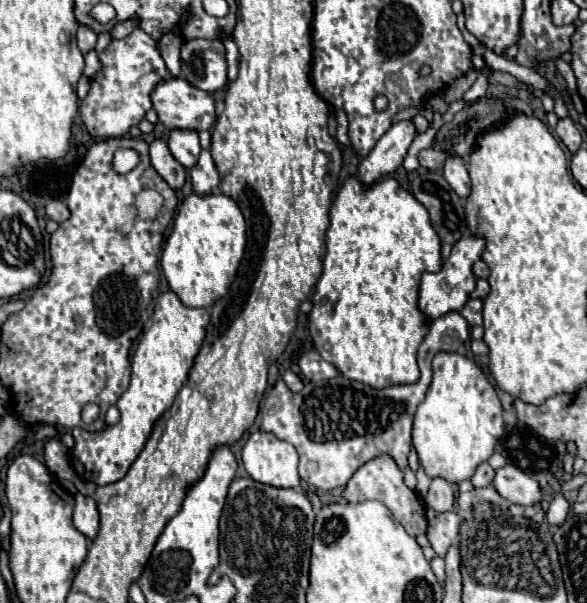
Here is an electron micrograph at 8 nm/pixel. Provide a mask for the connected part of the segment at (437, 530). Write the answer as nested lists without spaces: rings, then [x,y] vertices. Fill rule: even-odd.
[[[455,511],[449,513],[439,513],[435,517],[429,519],[427,525],[427,537],[431,541],[433,551],[439,557],[445,557],[449,545],[453,543],[453,539],[459,539],[459,527],[463,523],[463,517]]]

